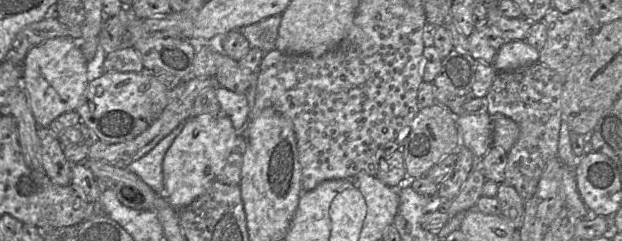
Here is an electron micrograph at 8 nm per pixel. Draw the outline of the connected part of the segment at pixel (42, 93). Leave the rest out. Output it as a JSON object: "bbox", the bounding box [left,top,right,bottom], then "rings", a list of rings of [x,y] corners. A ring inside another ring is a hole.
{"bbox":[21,36,88,127],"rings":[[[64,36],[48,39],[26,54],[23,61],[21,86],[29,98],[29,105],[39,127],[47,127],[58,116],[75,111],[88,86],[88,61],[78,42]]]}

